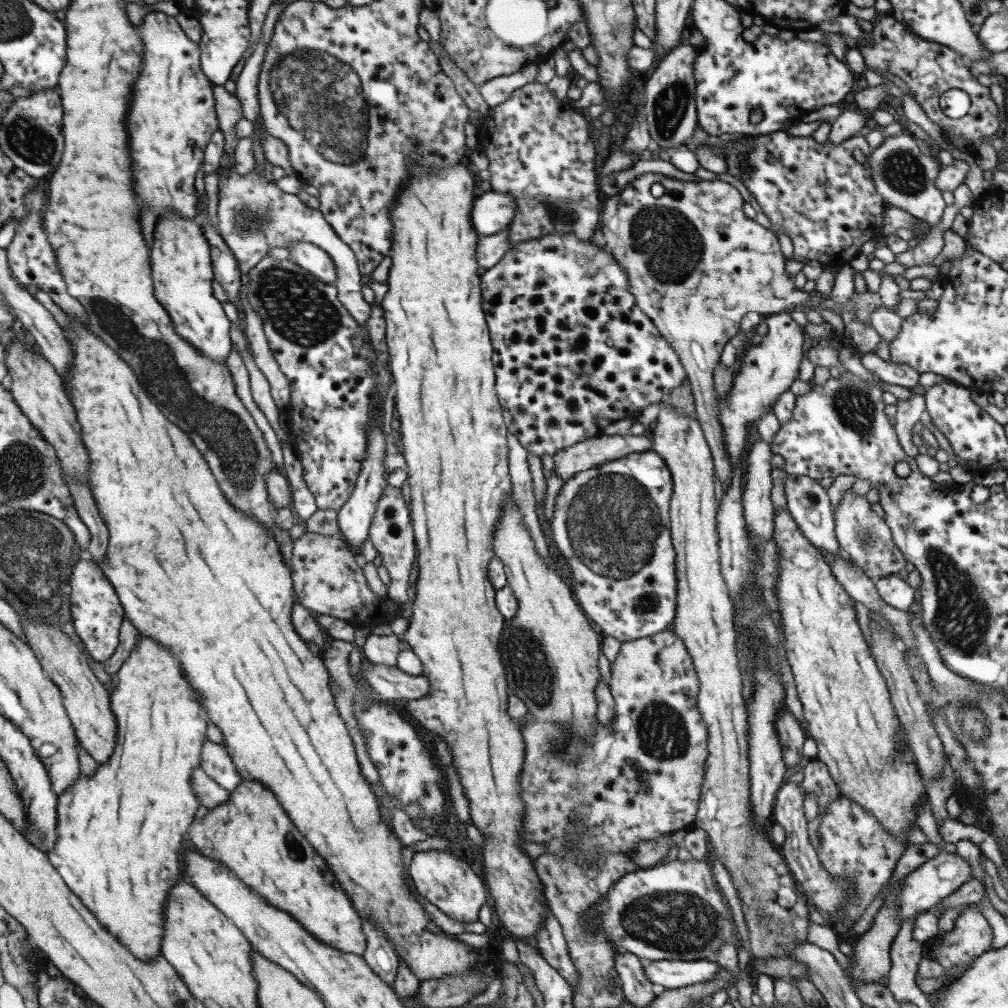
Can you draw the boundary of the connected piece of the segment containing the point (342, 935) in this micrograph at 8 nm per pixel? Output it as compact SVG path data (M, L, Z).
M250 779L242 780L236 789L230 791L228 801L218 803L216 807L208 810L208 814L202 819L191 822L187 841L202 854L228 865L228 868L232 869L248 887L260 893L270 905L288 911L296 921L302 923L304 929L316 935L326 945L358 955L366 951L366 935L352 897L338 883L328 863L296 829L280 801L276 799L276 795L264 783Z

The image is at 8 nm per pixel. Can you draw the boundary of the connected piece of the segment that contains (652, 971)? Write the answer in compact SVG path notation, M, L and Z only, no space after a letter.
M712 959L655 960L644 967L644 974L656 989L679 989L712 979L720 968Z

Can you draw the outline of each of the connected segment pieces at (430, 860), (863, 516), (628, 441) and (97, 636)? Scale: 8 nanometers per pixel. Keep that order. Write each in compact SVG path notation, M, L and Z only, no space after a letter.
M430 849L415 852L409 867L409 875L419 894L452 920L462 924L478 920L478 912L486 902L487 890L484 880L472 870L464 858L446 850Z
M851 488L844 491L844 497L838 506L834 507L834 517L835 535L841 550L870 580L898 575L906 567L907 561L893 541L890 527L872 510L872 503L868 501L868 497L852 493Z
M602 435L592 437L578 444L563 448L552 454L554 470L566 483L580 471L600 467L611 460L618 460L632 452L650 451L652 440L642 435Z
M81 561L71 571L69 596L71 620L76 634L81 638L84 648L95 661L106 661L114 654L119 644L119 633L125 618L125 611L112 584L94 561Z

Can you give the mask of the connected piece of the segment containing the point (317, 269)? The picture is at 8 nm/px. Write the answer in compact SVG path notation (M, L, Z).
M294 242L288 246L290 259L329 285L336 282L336 265L328 253L308 242Z

